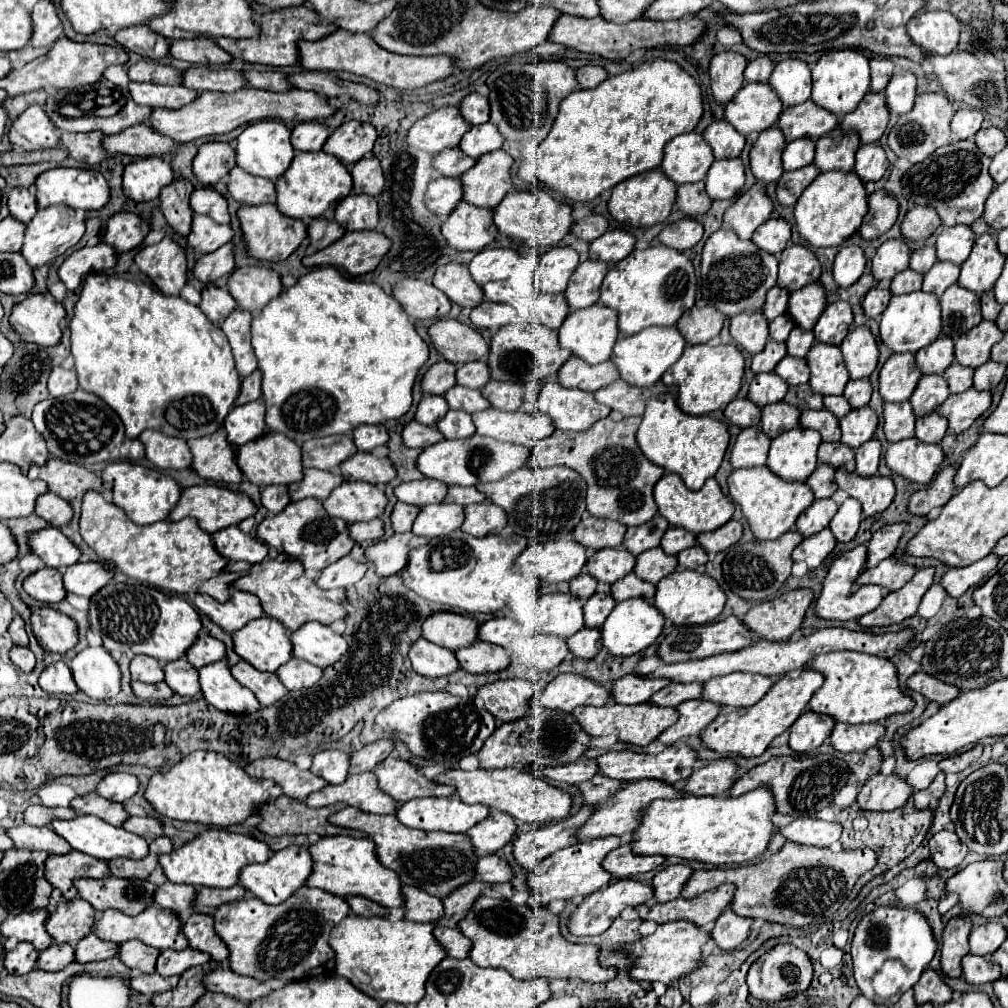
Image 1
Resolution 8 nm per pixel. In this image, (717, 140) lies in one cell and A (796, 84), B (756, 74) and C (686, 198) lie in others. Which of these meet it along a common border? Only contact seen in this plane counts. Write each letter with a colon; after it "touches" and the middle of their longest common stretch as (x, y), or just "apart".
A: apart
B: apart
C: apart

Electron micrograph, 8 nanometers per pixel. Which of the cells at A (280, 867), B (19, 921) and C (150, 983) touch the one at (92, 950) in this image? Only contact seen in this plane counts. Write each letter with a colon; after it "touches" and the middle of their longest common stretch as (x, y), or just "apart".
A: apart
B: apart
C: apart

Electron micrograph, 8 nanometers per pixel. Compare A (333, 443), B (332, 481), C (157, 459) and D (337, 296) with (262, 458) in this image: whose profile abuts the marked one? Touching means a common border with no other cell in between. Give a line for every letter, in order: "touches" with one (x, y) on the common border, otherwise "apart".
A: touches (301, 457)
B: touches (299, 480)
C: apart
D: touches (286, 436)

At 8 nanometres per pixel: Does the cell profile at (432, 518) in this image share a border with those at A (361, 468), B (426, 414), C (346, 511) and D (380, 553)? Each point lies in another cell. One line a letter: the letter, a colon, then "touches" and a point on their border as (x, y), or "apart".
A: apart
B: apart
C: apart
D: touches (419, 535)

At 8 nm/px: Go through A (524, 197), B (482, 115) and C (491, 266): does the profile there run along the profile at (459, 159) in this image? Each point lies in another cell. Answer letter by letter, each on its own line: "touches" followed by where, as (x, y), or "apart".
A: apart
B: apart
C: apart

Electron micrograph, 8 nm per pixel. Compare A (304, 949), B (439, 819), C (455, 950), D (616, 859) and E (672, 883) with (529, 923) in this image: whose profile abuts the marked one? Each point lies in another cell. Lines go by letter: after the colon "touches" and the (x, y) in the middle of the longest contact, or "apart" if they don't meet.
A: apart
B: apart
C: touches (468, 938)
D: apart
E: apart

